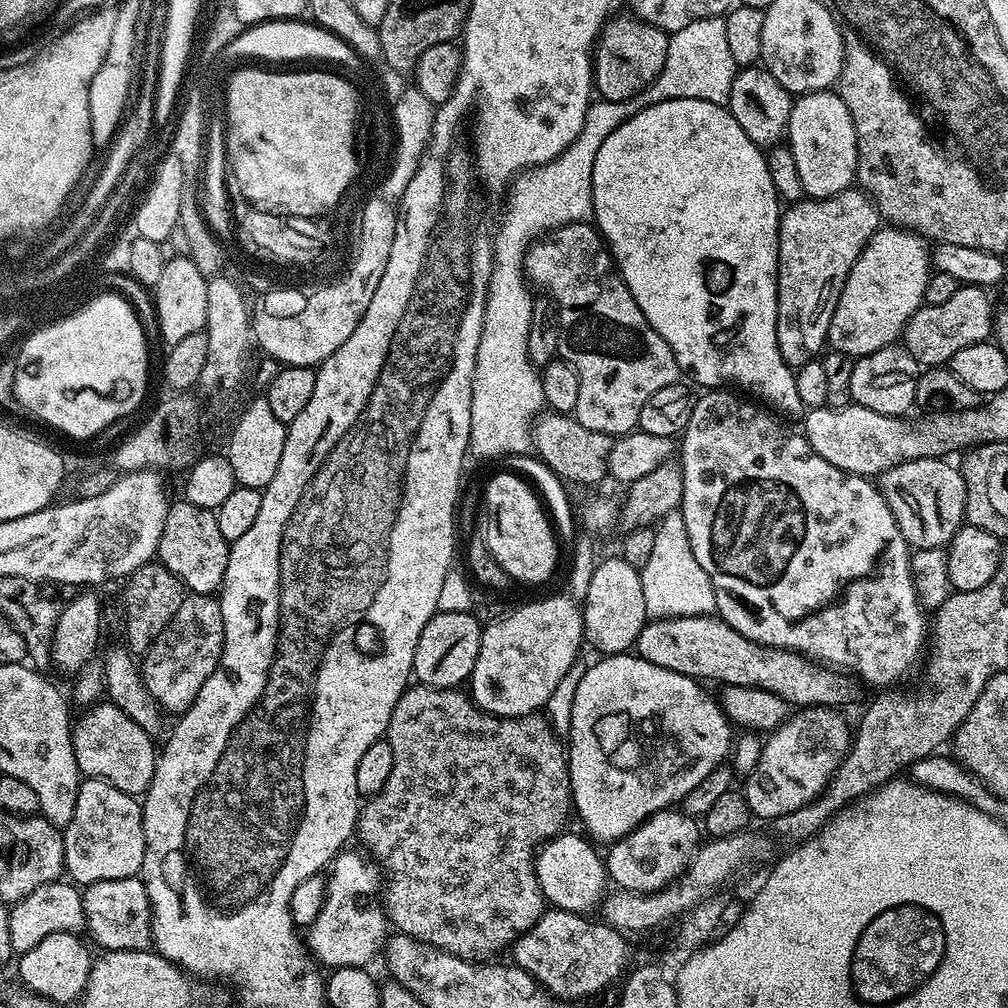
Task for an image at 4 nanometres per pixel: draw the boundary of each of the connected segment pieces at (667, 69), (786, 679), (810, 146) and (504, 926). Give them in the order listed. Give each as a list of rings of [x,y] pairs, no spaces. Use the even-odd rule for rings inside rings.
[[[718,16],[702,18],[682,26],[668,38],[668,57],[660,76],[646,90],[625,100],[593,99],[586,110],[586,122],[578,138],[558,158],[538,168],[529,168],[518,176],[506,202],[504,222],[495,233],[496,264],[488,287],[488,301],[484,315],[482,338],[472,379],[470,402],[469,453],[480,460],[496,460],[499,456],[523,456],[529,451],[534,417],[545,407],[542,382],[537,369],[528,361],[526,338],[530,334],[530,318],[534,297],[528,293],[523,274],[524,255],[528,245],[545,232],[563,224],[579,224],[594,217],[592,175],[598,146],[622,122],[638,114],[651,104],[694,98],[702,102],[727,105],[732,79],[738,66],[730,58],[726,26]],[[536,412],[536,413],[535,413]],[[533,415],[533,416],[532,416]]]
[[[719,615],[710,616],[668,616],[665,620],[649,619],[643,630],[638,634],[634,645],[635,655],[641,656],[646,662],[654,662],[654,666],[662,666],[666,670],[674,670],[678,674],[686,674],[701,682],[717,680],[720,686],[750,686],[772,692],[781,696],[790,706],[840,706],[848,688],[839,680],[833,671],[813,664],[807,657],[782,648],[769,648],[747,640],[738,630],[734,630]]]
[[[839,91],[806,92],[792,101],[786,135],[805,197],[825,200],[853,187],[856,180],[856,127]]]
[[[409,686],[402,694],[402,698],[398,698],[398,706],[394,706],[394,714],[390,714],[390,722],[388,723],[388,730],[386,739],[390,750],[394,750],[394,770],[390,770],[390,778],[386,778],[386,786],[380,791],[377,796],[371,797],[361,807],[360,818],[358,821],[358,836],[364,839],[365,844],[374,852],[372,853],[381,865],[386,869],[386,892],[388,894],[382,898],[383,905],[386,907],[388,919],[391,927],[397,933],[405,936],[412,936],[416,940],[426,942],[430,946],[438,946],[442,950],[446,950],[450,954],[460,956],[463,960],[470,960],[473,962],[479,961],[481,958],[492,958],[496,951],[511,945],[517,936],[521,936],[524,932],[529,932],[534,926],[534,922],[540,916],[543,916],[546,911],[546,901],[543,894],[540,893],[540,883],[536,878],[536,870],[534,867],[534,849],[547,841],[549,838],[557,835],[565,827],[564,819],[567,818],[568,812],[570,816],[570,805],[572,802],[572,787],[568,781],[568,758],[566,755],[565,745],[558,737],[552,733],[552,728],[543,720],[543,715],[533,714],[530,716],[491,716],[488,712],[483,712],[481,708],[477,708],[472,703],[467,695],[463,696],[463,691],[454,688],[425,688],[423,686]]]

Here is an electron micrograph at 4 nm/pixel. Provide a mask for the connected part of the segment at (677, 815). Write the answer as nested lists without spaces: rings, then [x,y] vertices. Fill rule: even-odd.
[[[665,810],[656,812],[648,817],[643,824],[636,827],[633,832],[627,832],[620,840],[611,845],[612,848],[606,854],[606,876],[612,880],[617,889],[625,888],[631,892],[656,892],[659,888],[664,888],[672,880],[675,880],[692,857],[696,855],[696,849],[702,840],[702,828],[693,817],[688,816],[682,810]]]

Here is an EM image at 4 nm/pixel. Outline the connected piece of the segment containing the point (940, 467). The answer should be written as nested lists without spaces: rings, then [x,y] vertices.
[[[924,457],[899,464],[880,478],[880,489],[887,498],[903,538],[913,549],[934,549],[950,544],[965,521],[965,482],[963,473],[941,457]]]

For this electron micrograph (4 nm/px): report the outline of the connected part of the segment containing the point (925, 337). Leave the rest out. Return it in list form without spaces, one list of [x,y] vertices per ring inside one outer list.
[[[971,286],[957,287],[954,298],[942,306],[922,306],[908,319],[902,333],[903,347],[921,366],[944,366],[958,350],[983,344],[994,332],[994,307],[987,291]]]

